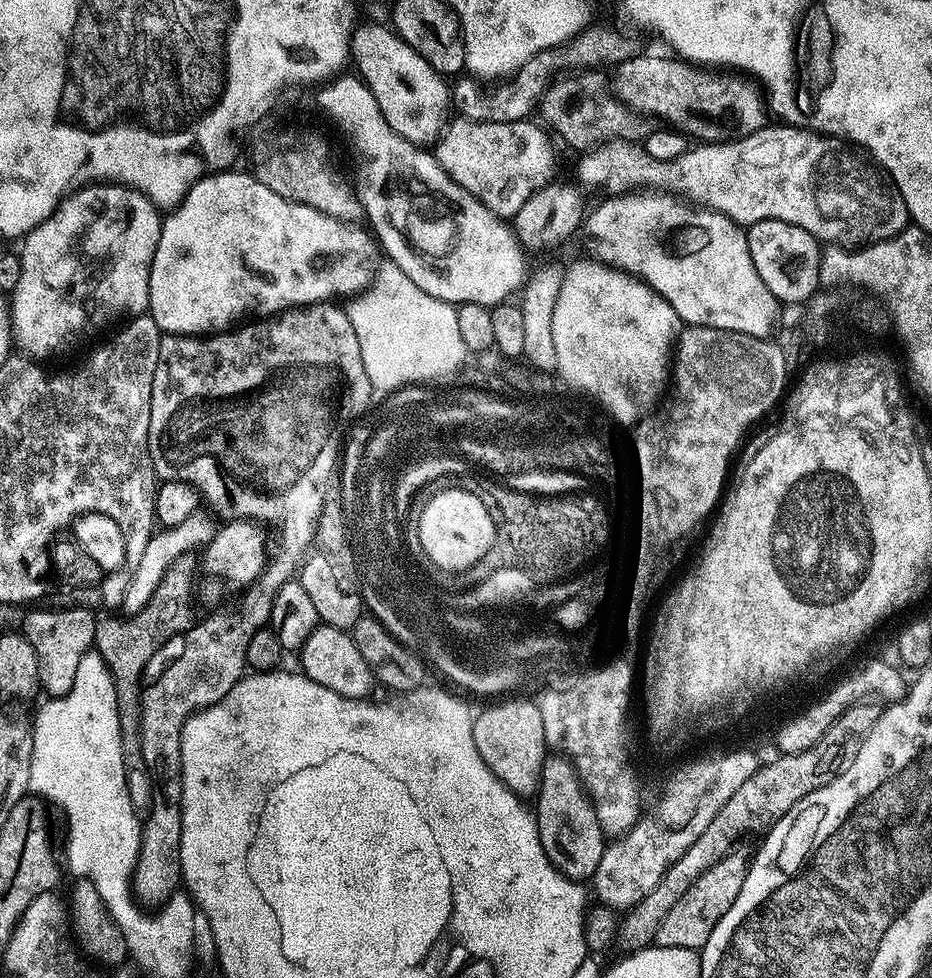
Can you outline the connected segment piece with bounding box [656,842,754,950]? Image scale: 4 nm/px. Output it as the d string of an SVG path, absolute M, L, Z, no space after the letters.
M736 844L732 851L714 862L714 866L706 870L706 874L699 876L694 886L686 890L686 894L682 894L682 899L670 909L670 914L666 914L666 922L662 922L662 927L658 930L656 944L659 947L703 950L710 934L714 934L714 926L718 926L722 914L726 914L726 910L734 906L734 898L738 898L738 890L742 890L742 882L746 882L748 866L752 863L754 852L745 844Z

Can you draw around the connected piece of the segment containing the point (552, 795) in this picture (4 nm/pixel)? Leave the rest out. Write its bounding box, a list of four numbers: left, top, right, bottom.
[534,755,608,882]

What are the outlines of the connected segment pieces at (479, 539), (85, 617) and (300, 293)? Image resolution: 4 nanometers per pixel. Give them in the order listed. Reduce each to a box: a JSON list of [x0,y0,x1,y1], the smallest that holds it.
[[422,488,497,573],[22,608,98,697],[148,171,382,338]]

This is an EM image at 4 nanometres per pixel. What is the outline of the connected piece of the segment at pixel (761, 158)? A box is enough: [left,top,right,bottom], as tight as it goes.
[653,126,910,246]

